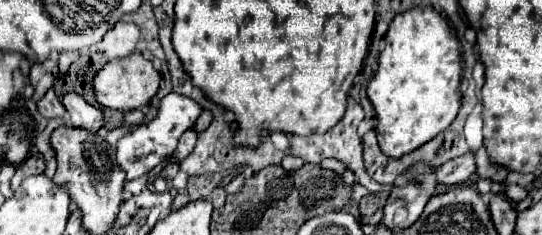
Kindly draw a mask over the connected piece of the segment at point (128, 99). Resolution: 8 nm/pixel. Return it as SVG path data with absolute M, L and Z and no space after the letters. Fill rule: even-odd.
M134 52L126 58L116 58L102 66L102 70L94 76L94 94L102 106L114 108L118 112L130 112L130 110L146 106L154 98L154 94L158 92L160 80L162 76L152 66L152 62L142 58L140 52Z

